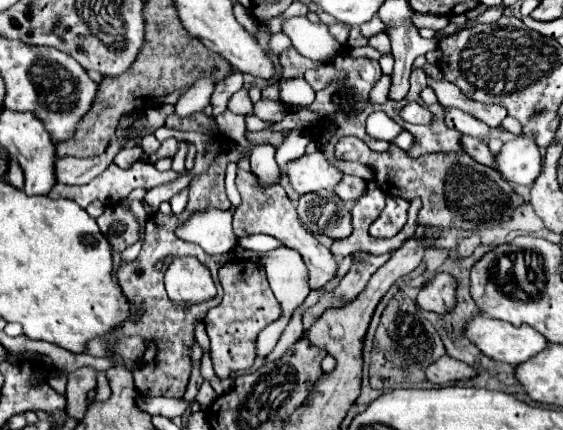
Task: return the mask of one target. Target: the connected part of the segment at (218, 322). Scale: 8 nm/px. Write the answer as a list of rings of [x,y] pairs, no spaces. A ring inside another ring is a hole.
[[[230,260],[220,266],[218,278],[224,290],[222,302],[206,312],[204,324],[208,328],[214,370],[218,372],[218,378],[228,378],[230,372],[252,366],[256,358],[254,342],[256,342],[258,332],[266,328],[270,322],[278,320],[282,316],[282,308],[268,286],[266,270],[262,262]]]

